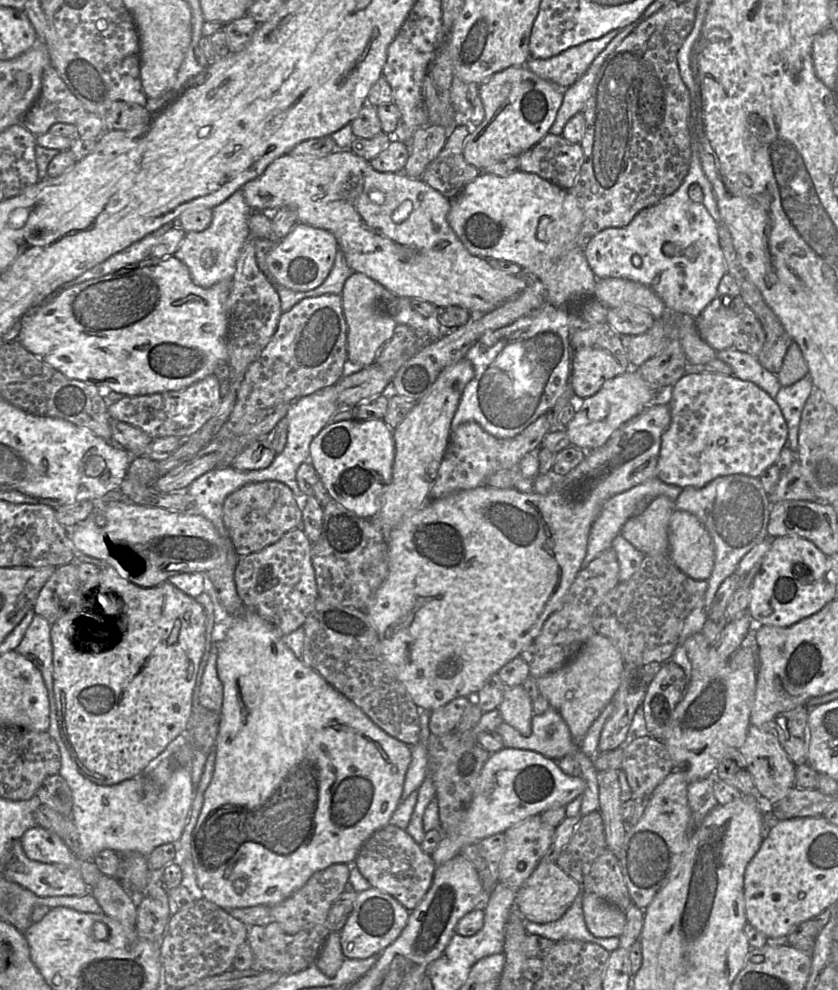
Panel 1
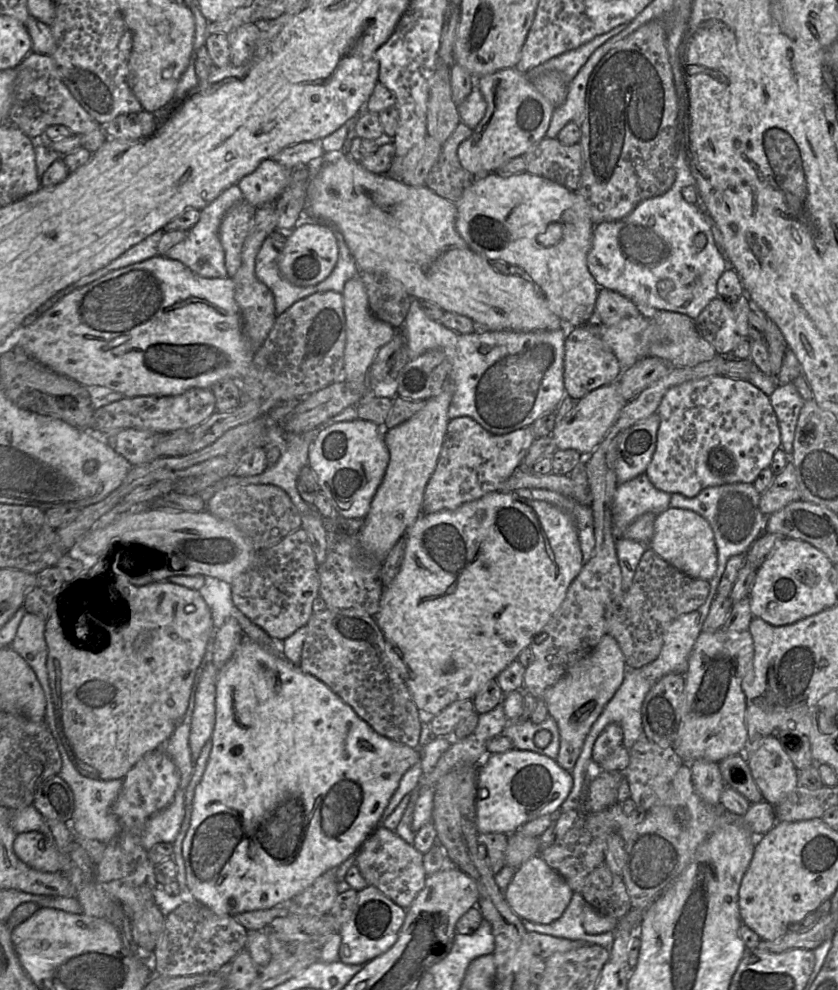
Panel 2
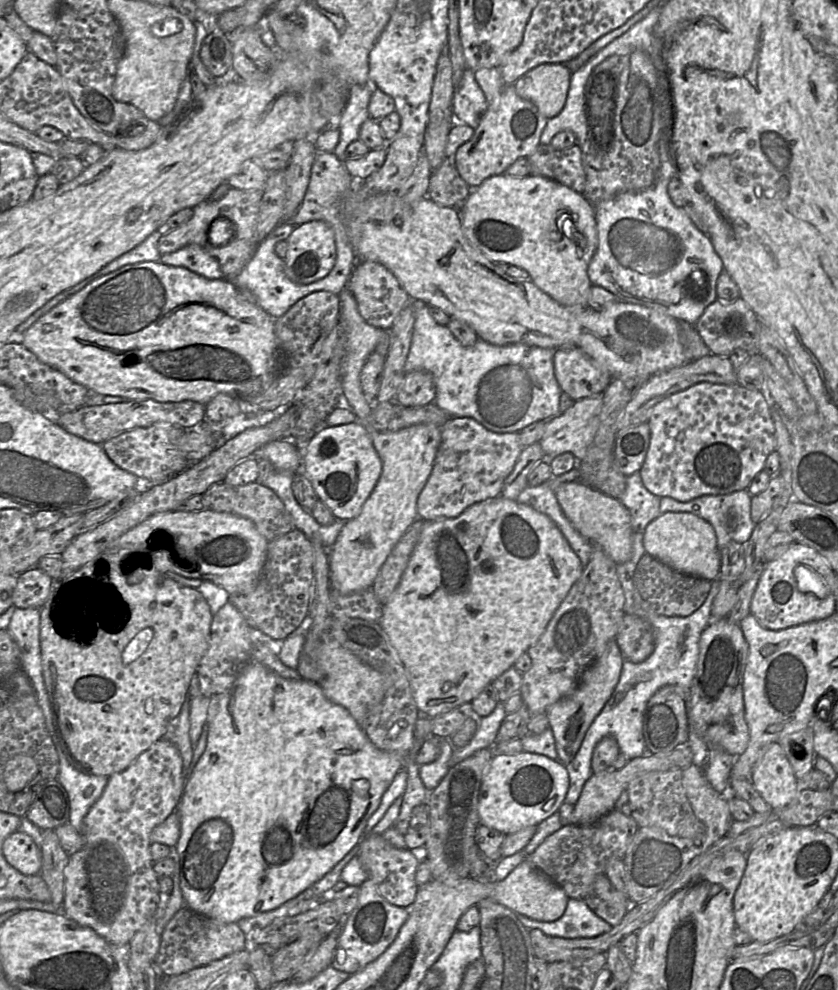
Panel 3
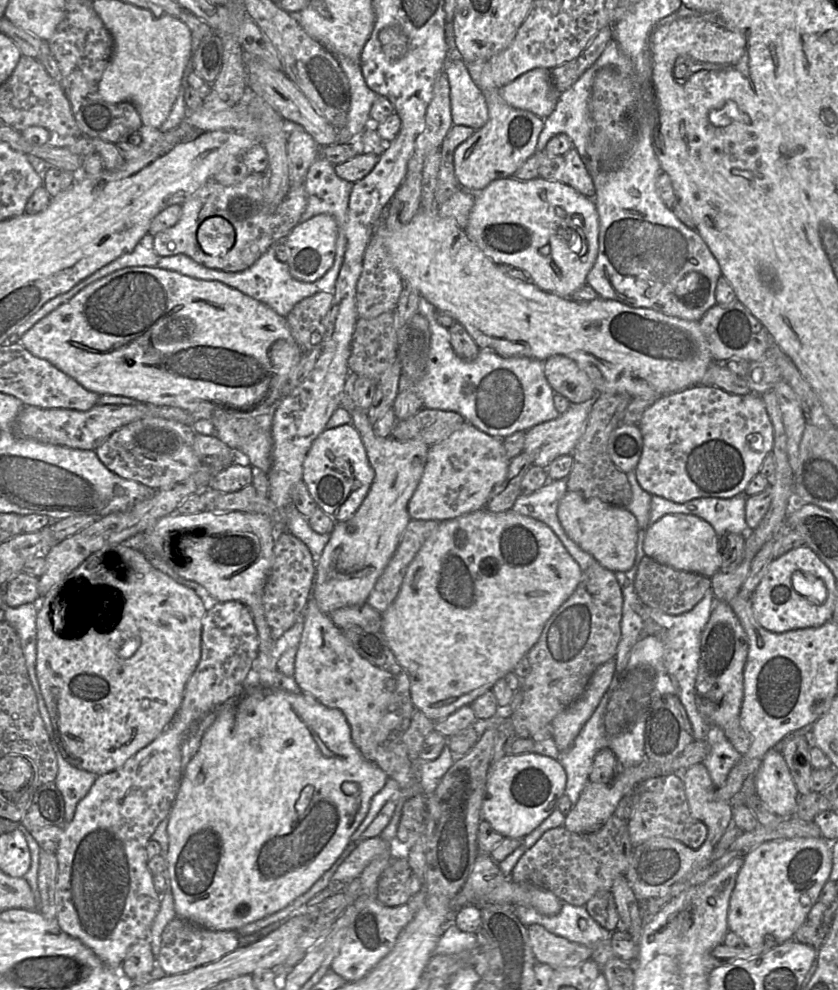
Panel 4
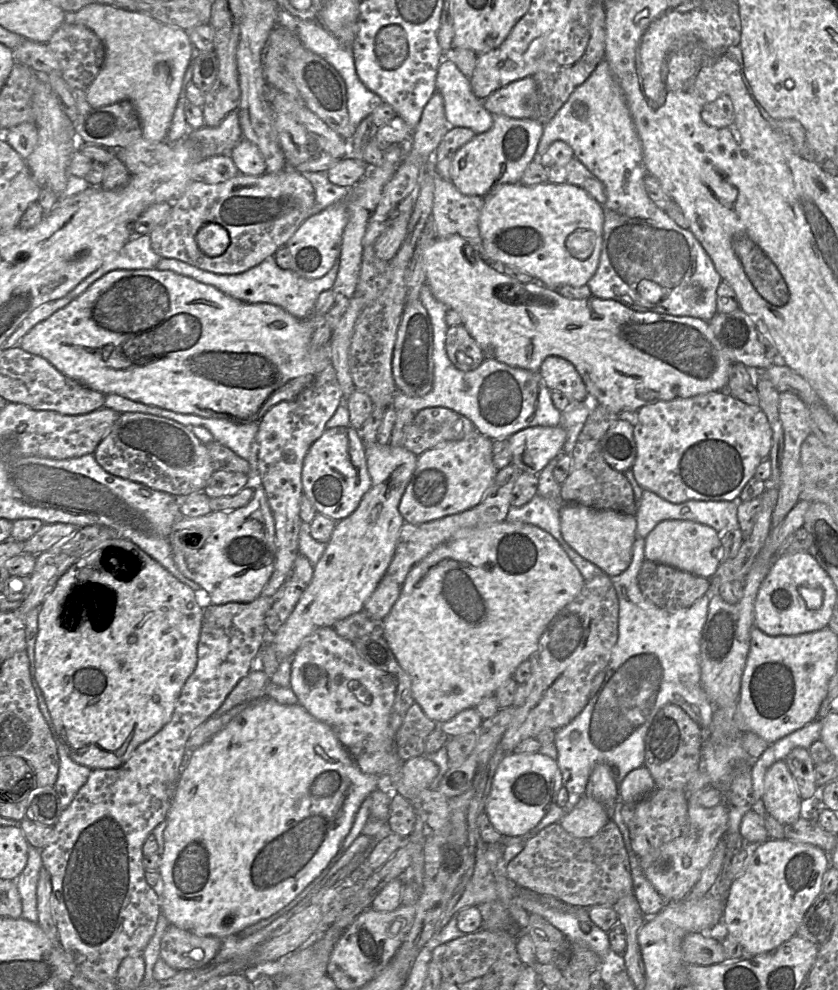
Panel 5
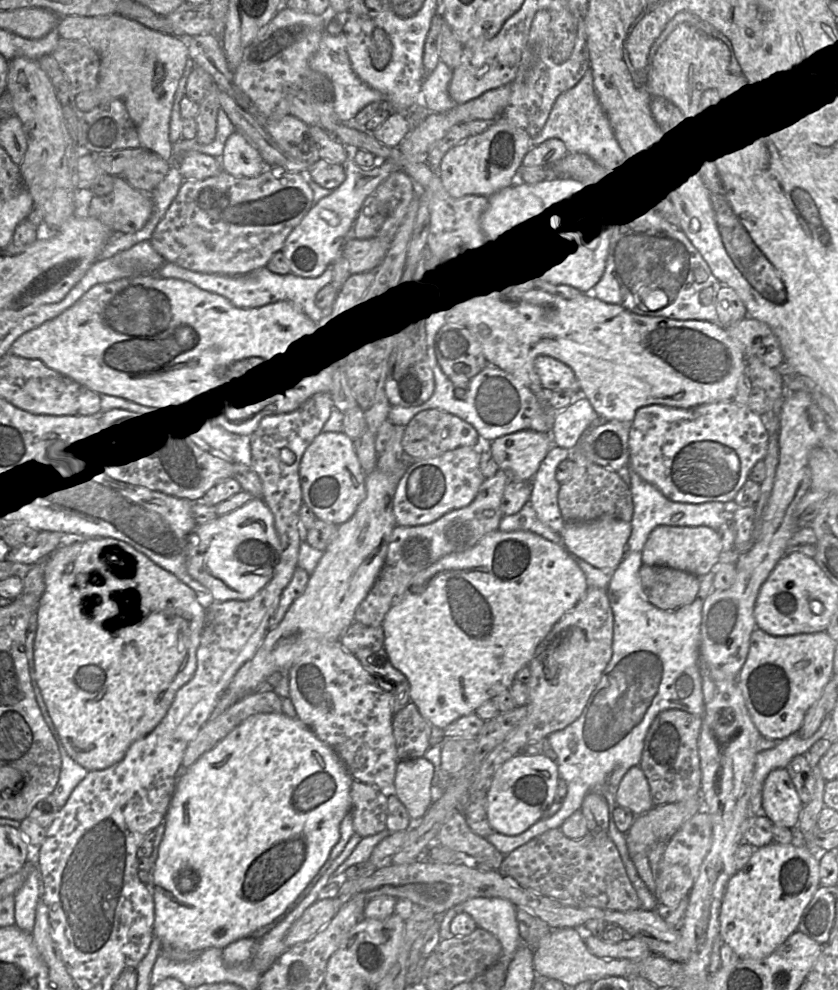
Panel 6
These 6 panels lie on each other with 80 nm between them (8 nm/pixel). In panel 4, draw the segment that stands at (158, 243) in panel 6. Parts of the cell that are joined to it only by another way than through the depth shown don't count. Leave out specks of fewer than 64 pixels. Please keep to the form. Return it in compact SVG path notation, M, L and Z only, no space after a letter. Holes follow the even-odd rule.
M250 174L244 181L232 186L210 180L180 206L179 221L153 236L154 250L159 257L184 254L207 268L240 272L253 265L270 246L289 235L306 209L307 193L304 184L291 186L284 200L277 207L270 207L263 195L263 174ZM213 216L225 218L235 230L233 247L220 256L204 253L197 241L200 224Z

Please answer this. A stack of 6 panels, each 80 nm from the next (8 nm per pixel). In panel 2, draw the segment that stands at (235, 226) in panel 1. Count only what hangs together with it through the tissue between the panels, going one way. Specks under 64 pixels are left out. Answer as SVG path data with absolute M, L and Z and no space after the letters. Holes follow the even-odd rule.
M232 185L224 190L213 202L200 210L200 219L196 225L187 232L183 241L175 245L164 256L180 261L201 277L226 278L225 255L219 237L219 228L227 211L241 200L244 200L244 197L237 185Z

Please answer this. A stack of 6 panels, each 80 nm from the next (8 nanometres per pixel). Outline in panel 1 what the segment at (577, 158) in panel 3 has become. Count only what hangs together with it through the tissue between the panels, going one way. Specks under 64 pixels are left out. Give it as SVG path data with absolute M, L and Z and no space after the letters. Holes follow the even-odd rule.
M548 134L531 149L519 155L519 170L535 173L569 190L575 184L583 162L579 143L570 143L561 135Z

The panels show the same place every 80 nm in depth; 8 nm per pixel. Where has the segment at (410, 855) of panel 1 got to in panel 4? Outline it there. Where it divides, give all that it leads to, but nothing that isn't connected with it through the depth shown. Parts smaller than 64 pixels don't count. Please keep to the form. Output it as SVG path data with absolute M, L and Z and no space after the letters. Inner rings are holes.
M392 857L378 879L378 901L389 907L406 904L412 896L409 890L411 875L407 858Z

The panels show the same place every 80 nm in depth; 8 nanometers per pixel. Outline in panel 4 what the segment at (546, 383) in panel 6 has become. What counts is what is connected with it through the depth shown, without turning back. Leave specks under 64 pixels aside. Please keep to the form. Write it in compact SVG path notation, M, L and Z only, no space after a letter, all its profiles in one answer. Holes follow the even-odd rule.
M566 356L548 358L544 361L544 372L553 391L565 396L571 405L591 400L597 393L589 376Z

